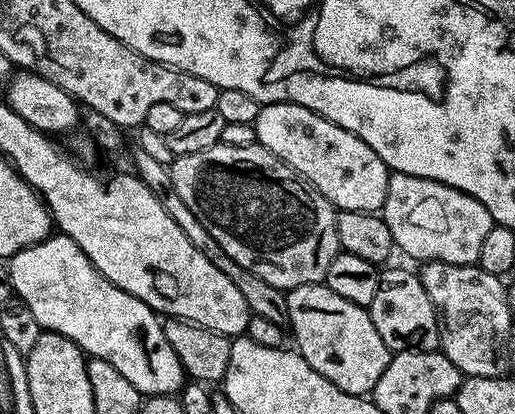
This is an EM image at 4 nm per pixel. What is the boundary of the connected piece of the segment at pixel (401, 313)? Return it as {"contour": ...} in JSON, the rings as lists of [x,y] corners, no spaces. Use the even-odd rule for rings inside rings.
{"contour":[[[384,270],[380,276],[378,296],[367,307],[378,336],[388,345],[389,351],[440,350],[440,320],[435,304],[423,288],[419,273],[408,270]]]}

